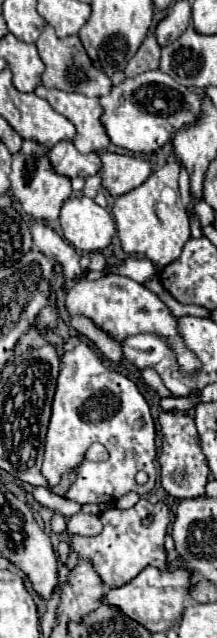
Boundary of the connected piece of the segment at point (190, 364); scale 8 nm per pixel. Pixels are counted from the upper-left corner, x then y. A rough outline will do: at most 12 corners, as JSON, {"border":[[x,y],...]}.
{"border":[[127,276],[79,278],[67,290],[83,314],[117,340],[165,336],[183,372],[201,366],[175,316]]}

